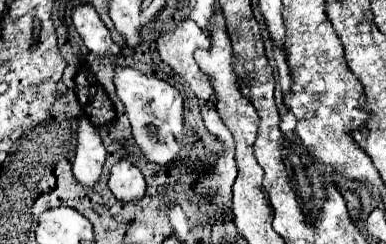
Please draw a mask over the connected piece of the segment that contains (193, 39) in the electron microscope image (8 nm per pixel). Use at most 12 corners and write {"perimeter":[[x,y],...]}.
{"perimeter":[[191,19],[157,37],[161,59],[189,83],[197,99],[213,101],[211,79],[193,53],[211,45]]}

